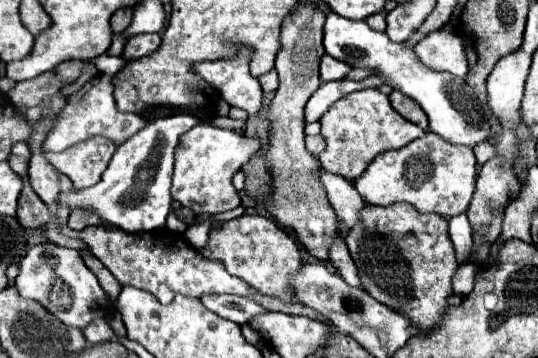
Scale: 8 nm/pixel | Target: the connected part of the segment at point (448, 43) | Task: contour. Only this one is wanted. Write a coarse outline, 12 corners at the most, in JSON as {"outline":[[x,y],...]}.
{"outline":[[451,26],[415,44],[421,62],[465,78],[463,42]]}

